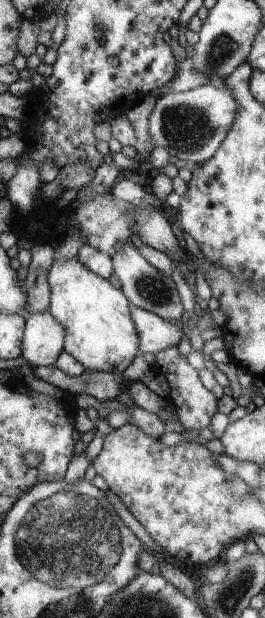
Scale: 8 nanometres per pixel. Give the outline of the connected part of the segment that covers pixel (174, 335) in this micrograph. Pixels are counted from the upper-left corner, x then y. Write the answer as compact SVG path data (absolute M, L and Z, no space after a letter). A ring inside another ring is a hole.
M137 306L131 307L131 317L138 325L140 353L143 354L156 354L167 348L177 348L186 335L185 320L167 321Z

